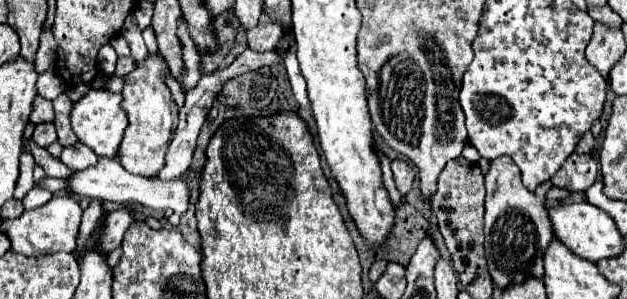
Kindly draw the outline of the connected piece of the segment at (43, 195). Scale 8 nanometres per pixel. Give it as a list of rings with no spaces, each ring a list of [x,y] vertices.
[[[32,188],[24,198],[24,208],[36,208],[36,206],[42,206],[44,202],[48,202],[54,194],[50,190],[44,190],[44,188]]]

